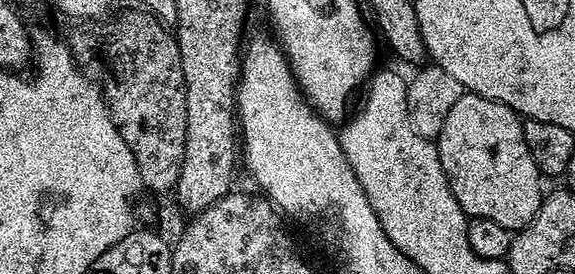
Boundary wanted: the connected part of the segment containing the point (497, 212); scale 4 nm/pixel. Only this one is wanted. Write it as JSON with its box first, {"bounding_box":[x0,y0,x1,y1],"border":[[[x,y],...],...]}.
{"bounding_box":[436,93,544,229],"border":[[[464,93],[460,101],[452,105],[444,121],[444,129],[440,129],[438,134],[436,146],[452,193],[456,201],[460,201],[467,216],[496,221],[511,229],[527,227],[536,217],[544,198],[544,190],[542,191],[544,179],[524,141],[522,125],[523,120],[512,108],[500,101],[492,101],[488,97]]]}

